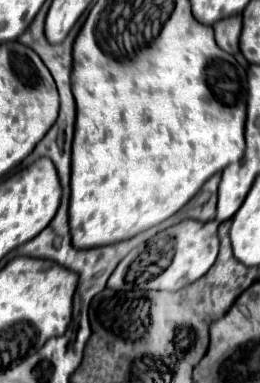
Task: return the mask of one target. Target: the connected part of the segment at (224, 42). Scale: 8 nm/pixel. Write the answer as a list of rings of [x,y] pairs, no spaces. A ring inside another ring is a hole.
[[[232,16],[226,18],[224,22],[216,22],[214,26],[216,32],[216,42],[218,46],[228,52],[228,54],[238,54],[240,52],[240,32],[242,32],[242,16]]]

